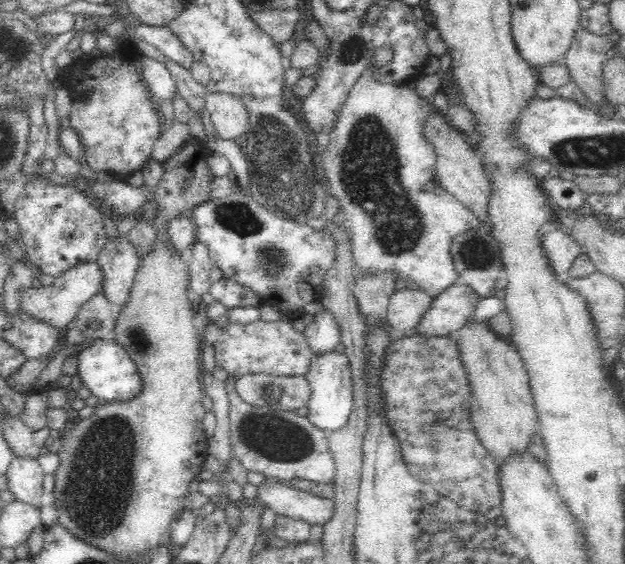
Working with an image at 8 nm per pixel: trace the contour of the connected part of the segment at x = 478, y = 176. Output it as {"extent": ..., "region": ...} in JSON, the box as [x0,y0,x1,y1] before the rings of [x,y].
{"extent":[425,109,491,230],"region":[[[433,109],[426,120],[425,137],[437,155],[436,173],[434,178],[440,182],[441,188],[452,194],[463,206],[467,207],[479,225],[490,230],[490,216],[488,215],[488,200],[491,196],[490,177],[483,170],[482,159],[477,151],[467,143],[466,138],[453,129],[445,120],[444,115]]]}

